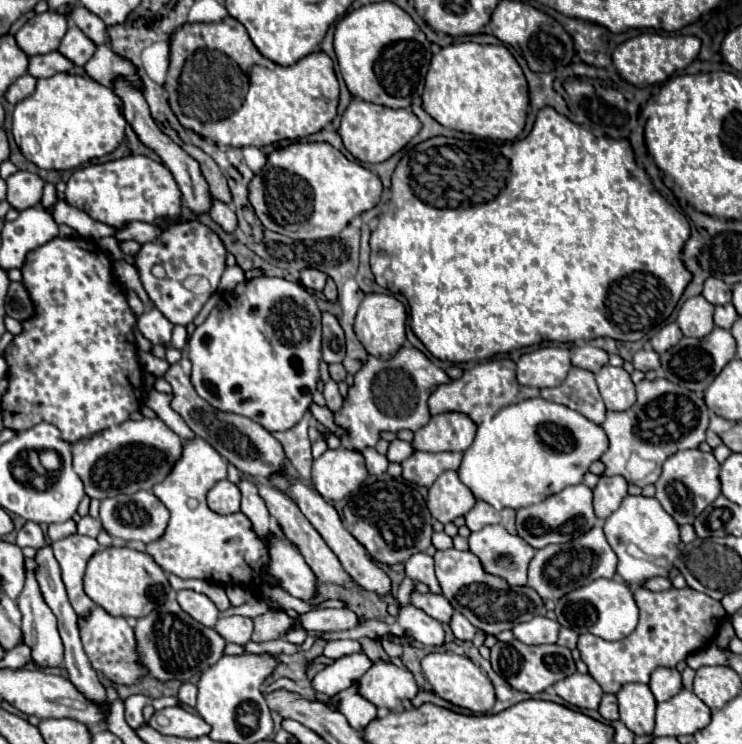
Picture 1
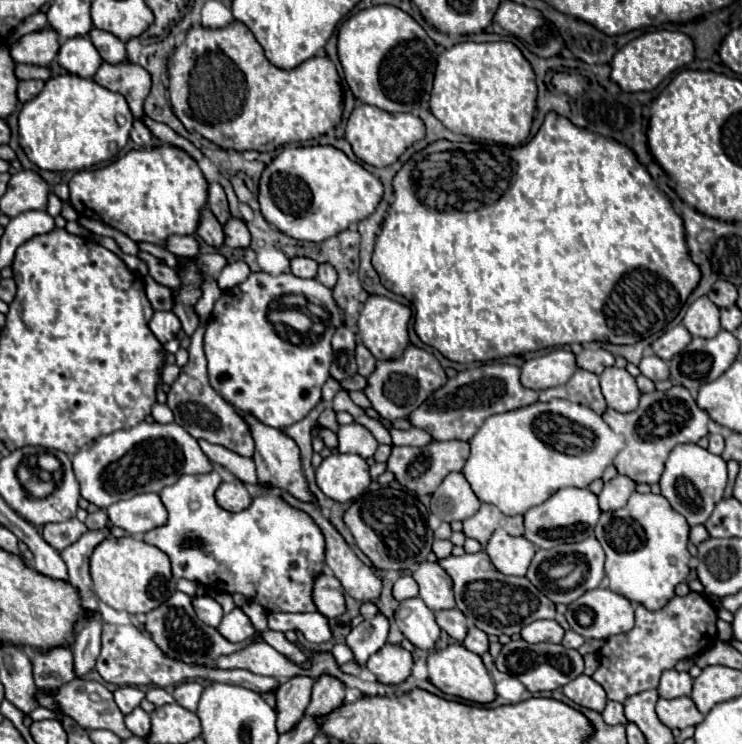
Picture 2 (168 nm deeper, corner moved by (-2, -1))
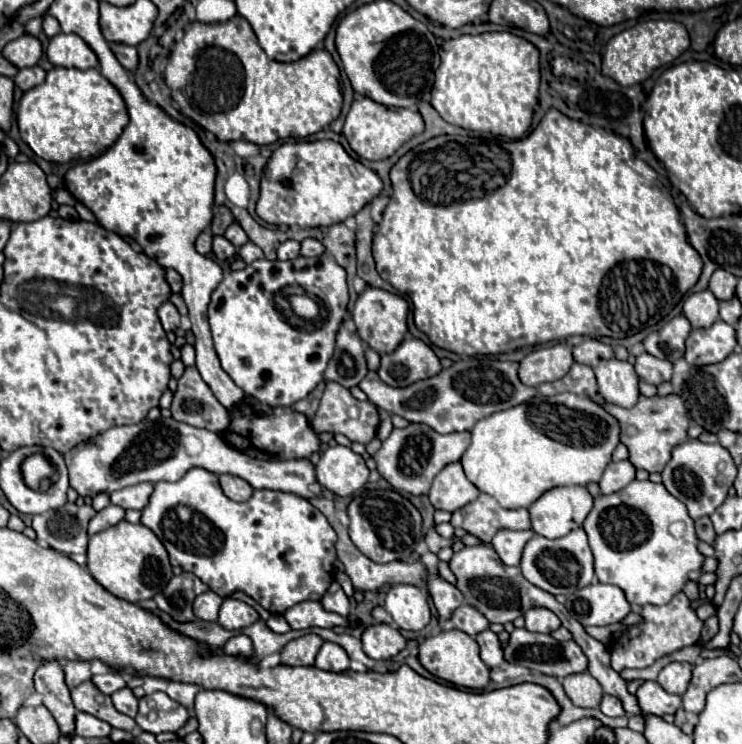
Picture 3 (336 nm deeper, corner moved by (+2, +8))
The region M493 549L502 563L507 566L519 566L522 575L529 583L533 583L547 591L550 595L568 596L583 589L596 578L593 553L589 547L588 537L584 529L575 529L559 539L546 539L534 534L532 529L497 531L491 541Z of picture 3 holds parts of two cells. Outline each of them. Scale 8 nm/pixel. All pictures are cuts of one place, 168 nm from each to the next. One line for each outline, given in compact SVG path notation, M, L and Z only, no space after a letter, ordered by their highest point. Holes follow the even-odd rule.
M501 529L493 536L491 545L502 563L507 566L519 566L525 545L534 535L532 529Z
M582 528L570 531L568 535L559 539L546 539L534 534L524 547L519 568L529 583L553 596L571 595L596 578L593 553L589 547L587 534Z

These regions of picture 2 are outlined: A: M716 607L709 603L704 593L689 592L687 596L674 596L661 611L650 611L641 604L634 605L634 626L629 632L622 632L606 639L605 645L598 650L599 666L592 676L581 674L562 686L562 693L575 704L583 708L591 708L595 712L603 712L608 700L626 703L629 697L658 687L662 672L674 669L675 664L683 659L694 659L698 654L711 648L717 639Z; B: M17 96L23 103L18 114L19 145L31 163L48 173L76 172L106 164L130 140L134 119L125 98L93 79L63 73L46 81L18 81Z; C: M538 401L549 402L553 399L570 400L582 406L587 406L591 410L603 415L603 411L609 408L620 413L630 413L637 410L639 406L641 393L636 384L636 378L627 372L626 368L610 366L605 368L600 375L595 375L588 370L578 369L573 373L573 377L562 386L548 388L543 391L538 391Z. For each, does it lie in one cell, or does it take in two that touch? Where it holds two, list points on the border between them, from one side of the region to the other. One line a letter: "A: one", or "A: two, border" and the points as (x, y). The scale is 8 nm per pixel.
A: two, border (592, 676), (602, 687), (608, 699)
B: two, border (45, 81), (41, 89), (23, 103)
C: two, border (598, 375), (600, 390), (607, 406)

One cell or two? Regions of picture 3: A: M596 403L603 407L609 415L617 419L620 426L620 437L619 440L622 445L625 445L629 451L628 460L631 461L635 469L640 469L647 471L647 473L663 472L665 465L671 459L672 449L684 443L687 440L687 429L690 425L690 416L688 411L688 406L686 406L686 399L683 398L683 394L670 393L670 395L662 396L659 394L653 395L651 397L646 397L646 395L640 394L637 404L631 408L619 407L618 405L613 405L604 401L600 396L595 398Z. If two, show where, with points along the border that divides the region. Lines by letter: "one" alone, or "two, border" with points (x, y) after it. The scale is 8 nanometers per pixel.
A: one

